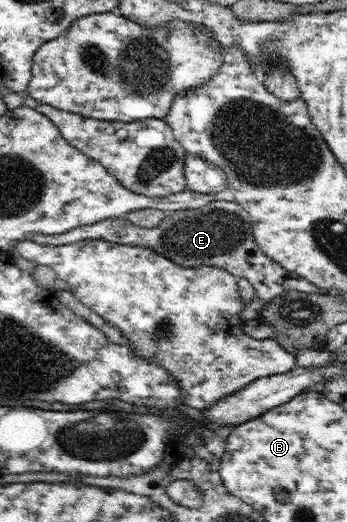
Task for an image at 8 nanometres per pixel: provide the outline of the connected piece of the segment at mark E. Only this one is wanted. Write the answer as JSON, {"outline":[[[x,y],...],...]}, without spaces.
{"outline":[[[212,200],[197,208],[174,210],[171,217],[165,217],[153,228],[144,228],[128,220],[126,216],[116,219],[103,219],[87,226],[80,226],[60,235],[36,233],[31,240],[40,245],[68,245],[83,239],[103,239],[110,243],[147,247],[182,267],[210,265],[229,271],[234,277],[247,279],[257,297],[268,302],[284,291],[296,290],[302,293],[329,293],[324,288],[309,282],[306,278],[286,271],[279,263],[270,259],[253,238],[251,217],[239,203],[224,200]]]}

